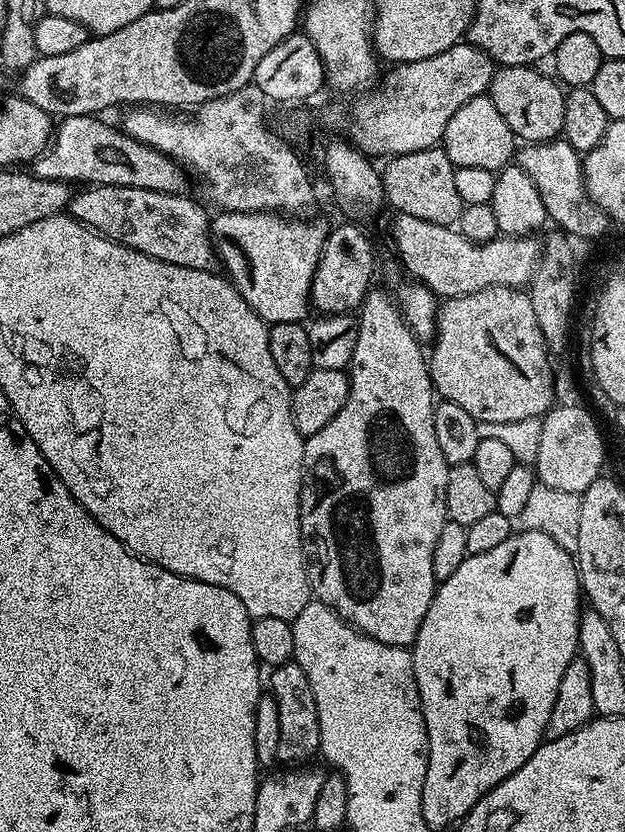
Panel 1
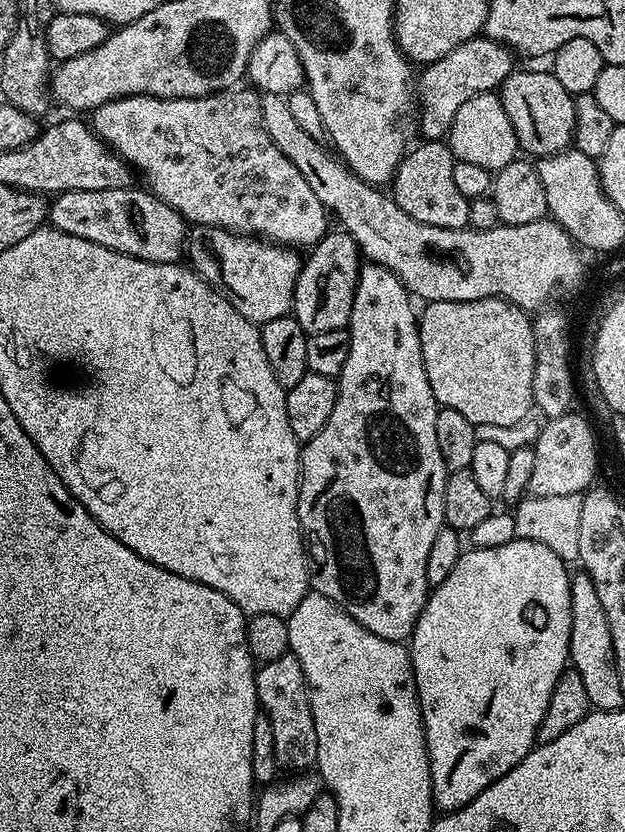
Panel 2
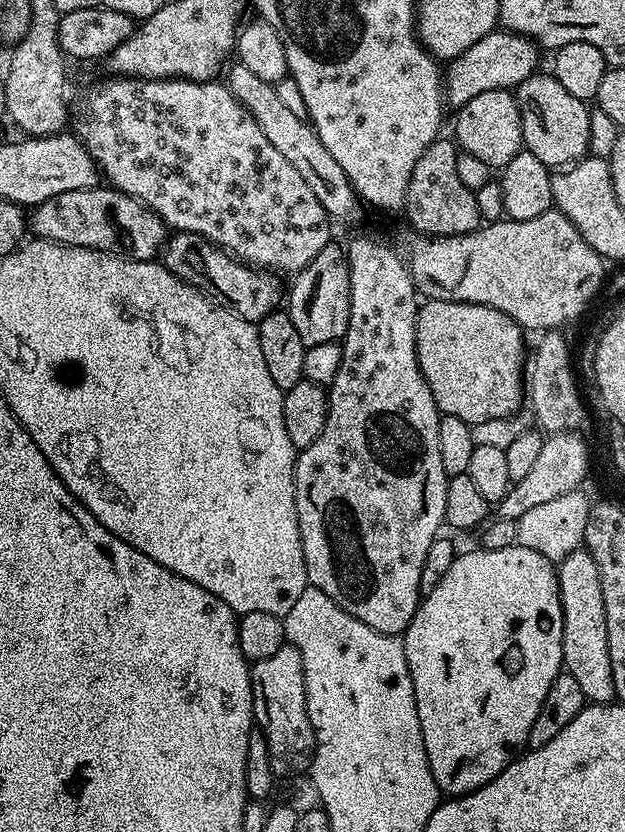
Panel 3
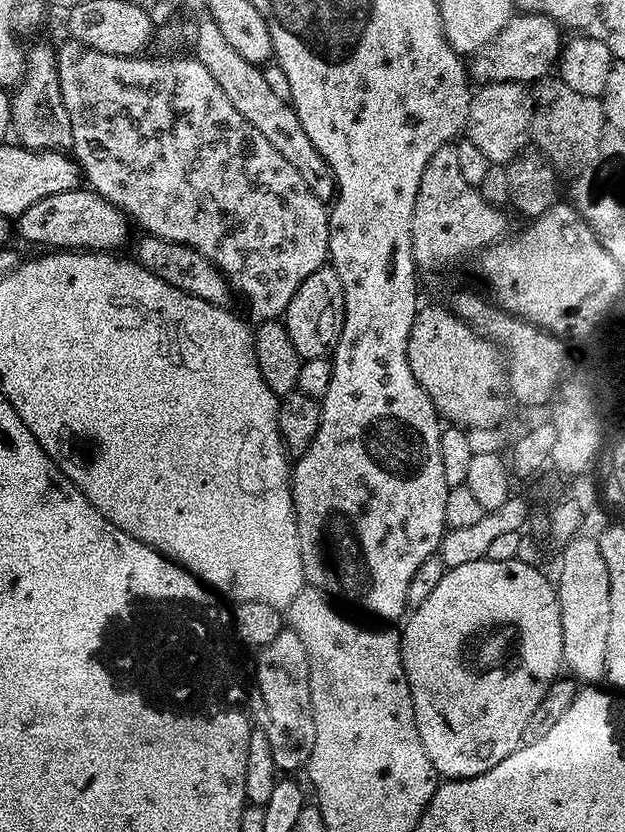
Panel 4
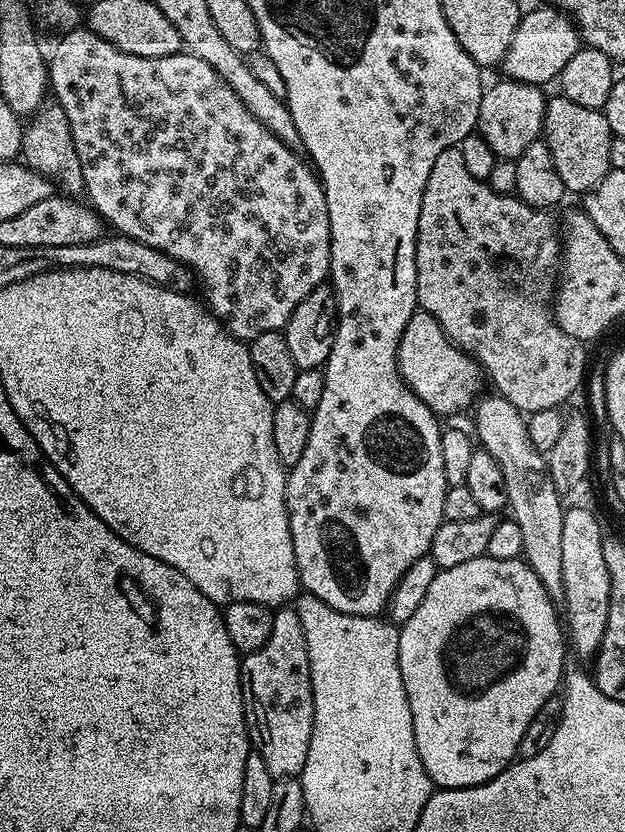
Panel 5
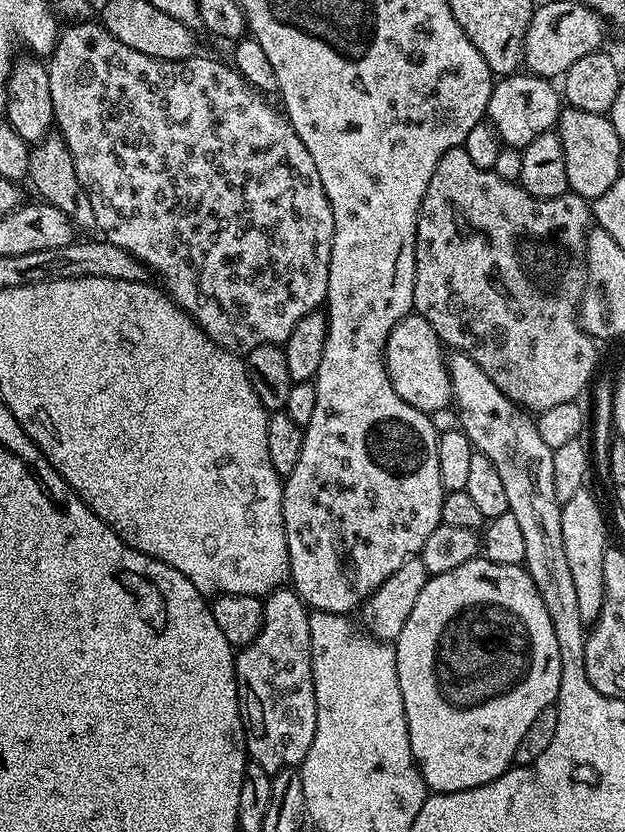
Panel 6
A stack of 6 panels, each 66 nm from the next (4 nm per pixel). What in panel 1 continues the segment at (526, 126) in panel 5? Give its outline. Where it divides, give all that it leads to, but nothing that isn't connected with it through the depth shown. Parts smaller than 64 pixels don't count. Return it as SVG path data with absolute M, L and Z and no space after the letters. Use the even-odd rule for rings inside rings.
M475 96L461 106L450 118L446 126L446 134L442 141L444 153L450 158L450 162L456 167L482 166L491 172L499 172L513 163L514 155L518 150L518 141L515 134L506 126L502 114L498 114L498 106L487 96Z

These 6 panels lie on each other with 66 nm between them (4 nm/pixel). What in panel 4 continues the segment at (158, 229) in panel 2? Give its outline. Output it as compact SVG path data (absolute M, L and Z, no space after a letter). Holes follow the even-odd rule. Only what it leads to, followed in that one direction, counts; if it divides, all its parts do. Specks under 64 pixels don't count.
M81 186L63 192L62 194L50 194L50 198L42 198L42 202L34 202L20 216L15 217L14 232L21 236L28 244L41 244L44 250L95 250L97 252L115 253L128 240L129 217L124 211L102 198L96 192Z

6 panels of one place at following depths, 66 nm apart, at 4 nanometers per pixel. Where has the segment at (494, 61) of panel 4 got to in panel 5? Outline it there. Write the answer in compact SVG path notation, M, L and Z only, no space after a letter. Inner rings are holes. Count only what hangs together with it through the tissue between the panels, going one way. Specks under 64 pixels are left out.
M555 7L536 8L533 12L525 11L518 22L518 30L514 30L514 38L510 38L510 46L502 61L503 75L510 80L548 86L555 81L560 72L574 58L574 54L582 46L580 31L567 12Z

